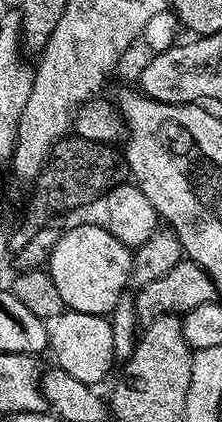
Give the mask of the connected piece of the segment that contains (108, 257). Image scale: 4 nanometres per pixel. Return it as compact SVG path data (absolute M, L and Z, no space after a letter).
M74 225L67 233L63 232L50 256L48 272L67 310L109 315L123 300L125 293L122 292L130 285L134 254L131 246L120 243L109 229L98 225Z

